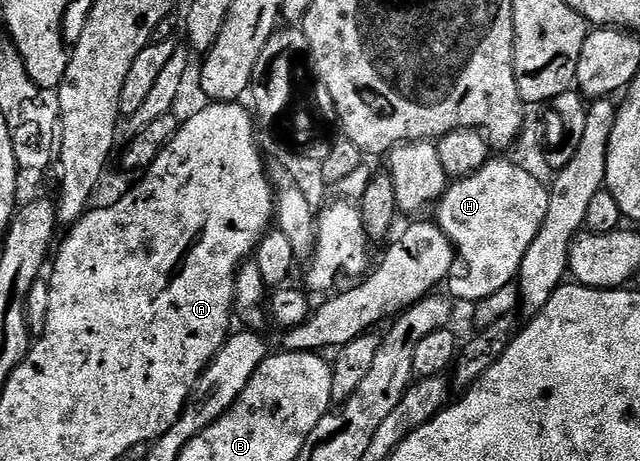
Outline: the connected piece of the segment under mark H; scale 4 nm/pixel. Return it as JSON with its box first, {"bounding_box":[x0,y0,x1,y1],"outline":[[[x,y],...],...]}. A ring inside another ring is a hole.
{"bounding_box":[435,158,551,301],"outline":[[[498,158],[488,160],[485,167],[473,173],[472,176],[456,179],[436,205],[435,222],[450,238],[461,264],[467,267],[463,273],[452,275],[447,282],[448,295],[456,301],[483,301],[496,294],[502,287],[516,283],[525,254],[529,246],[533,246],[533,238],[537,238],[545,222],[551,197],[548,185],[533,178],[522,163],[516,163],[511,160],[498,160]]]}

